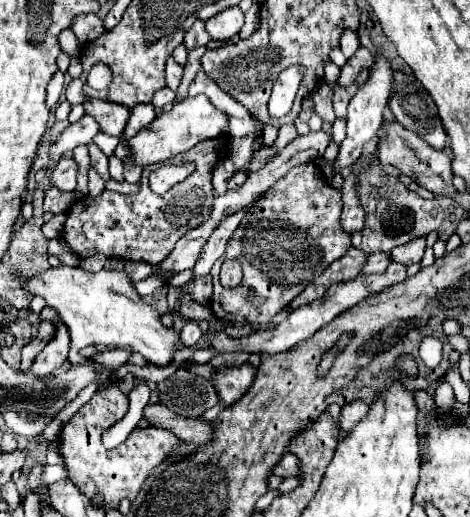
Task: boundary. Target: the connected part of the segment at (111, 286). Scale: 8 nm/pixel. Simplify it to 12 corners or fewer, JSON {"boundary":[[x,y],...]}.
{"boundary":[[56,265],[26,277],[70,331],[170,365],[182,337],[126,271]]}

